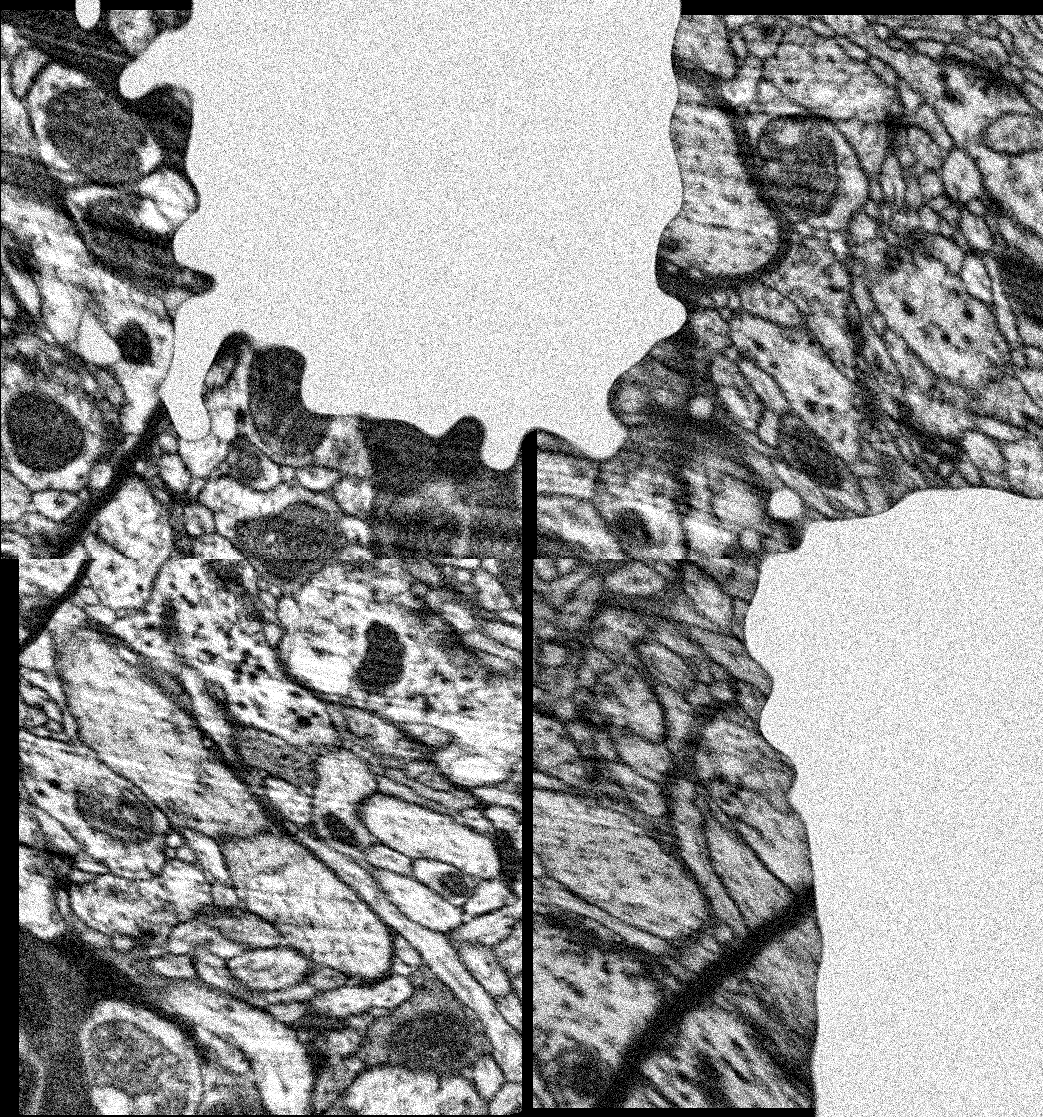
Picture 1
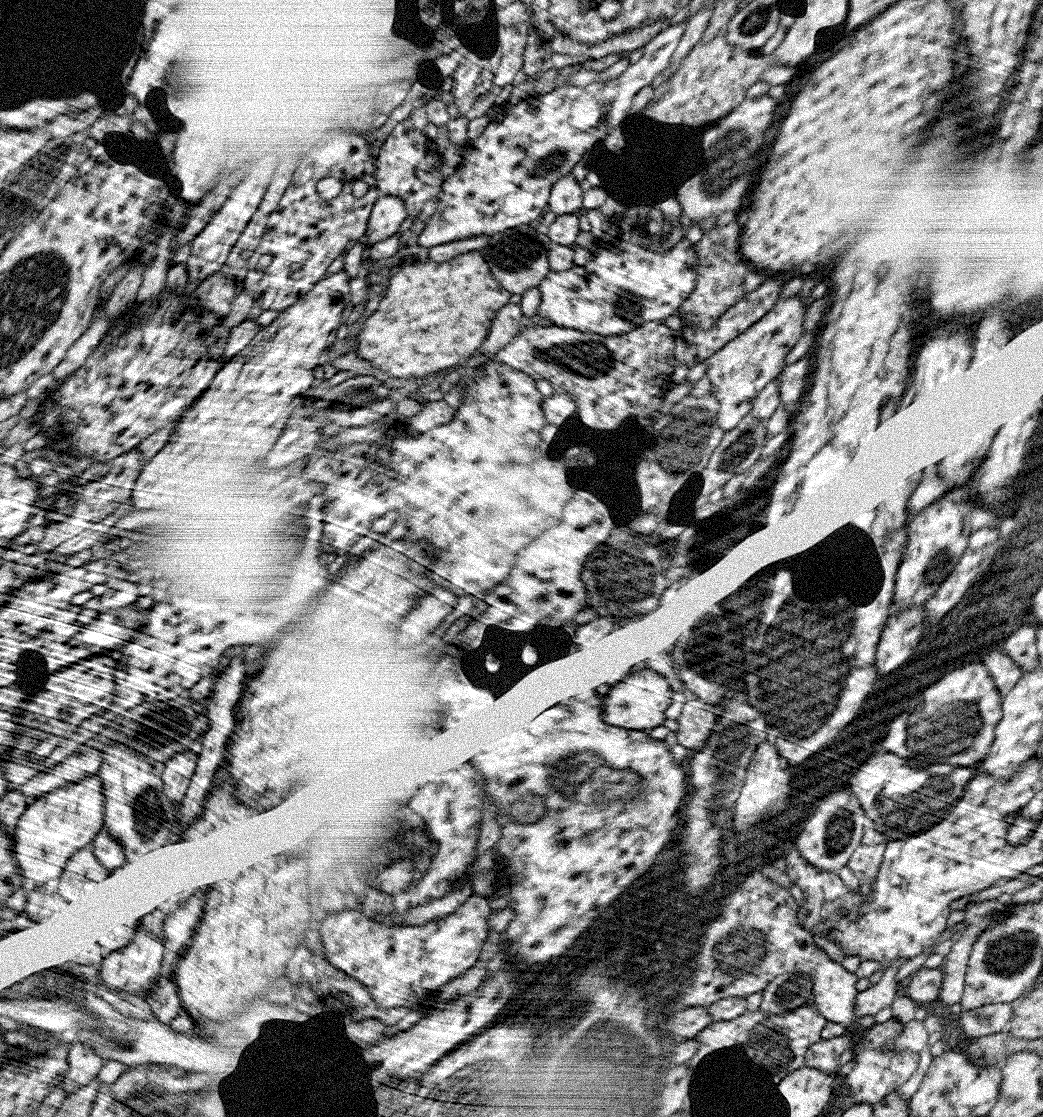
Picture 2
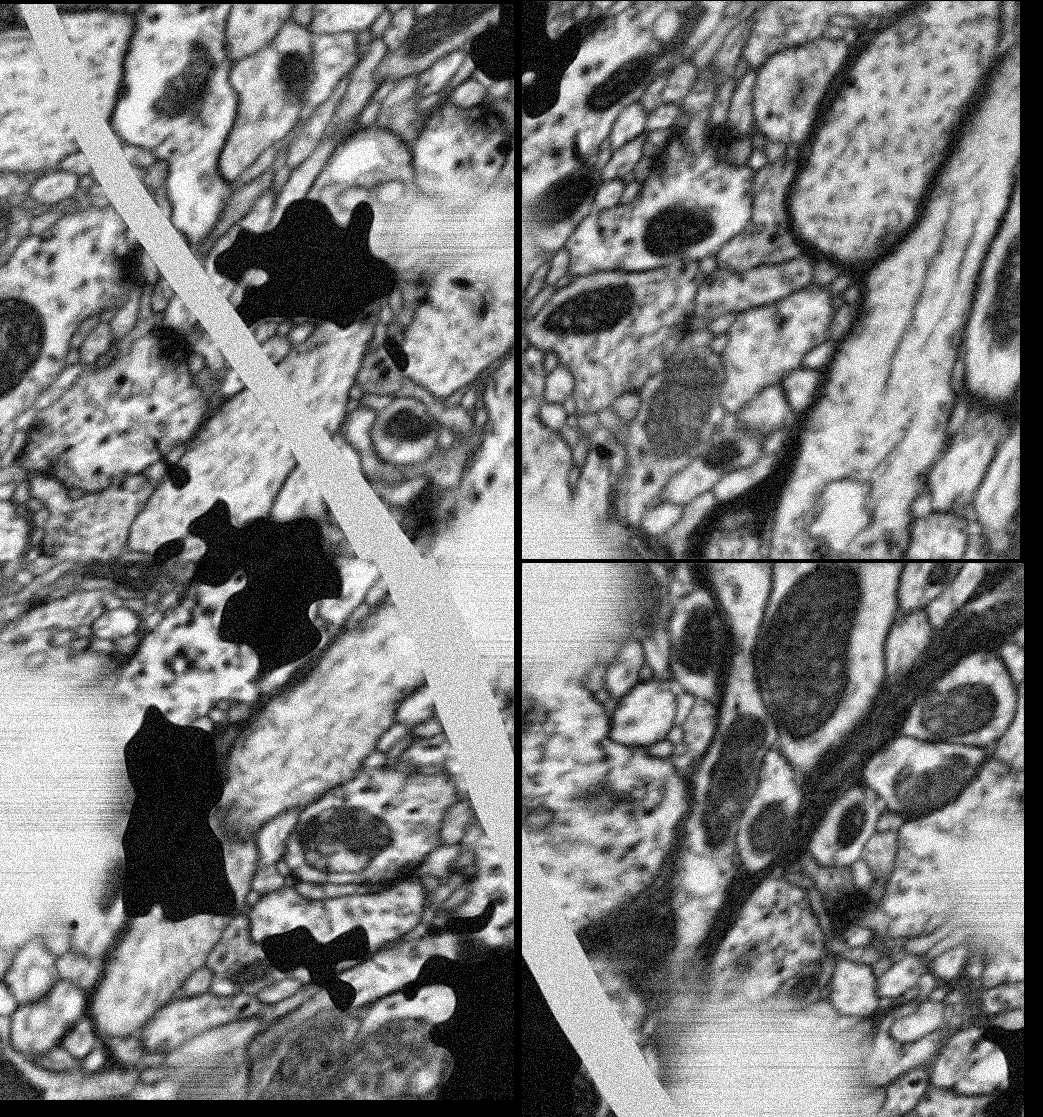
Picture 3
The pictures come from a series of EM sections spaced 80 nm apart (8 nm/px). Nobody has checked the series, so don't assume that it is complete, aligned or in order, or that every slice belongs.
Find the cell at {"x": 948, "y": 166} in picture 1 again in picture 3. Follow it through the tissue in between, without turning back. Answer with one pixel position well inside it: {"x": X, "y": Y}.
{"x": 631, "y": 121}

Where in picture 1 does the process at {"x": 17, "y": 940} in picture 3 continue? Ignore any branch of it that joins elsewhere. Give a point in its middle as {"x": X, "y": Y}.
{"x": 416, "y": 832}

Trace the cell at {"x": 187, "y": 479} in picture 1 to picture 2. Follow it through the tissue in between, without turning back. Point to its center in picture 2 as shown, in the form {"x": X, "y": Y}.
{"x": 871, "y": 1001}

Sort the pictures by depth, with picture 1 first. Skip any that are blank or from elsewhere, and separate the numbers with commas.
1, 2, 3

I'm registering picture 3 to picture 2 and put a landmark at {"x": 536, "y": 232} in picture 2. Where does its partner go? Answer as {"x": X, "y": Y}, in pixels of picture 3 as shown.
{"x": 588, "y": 173}

